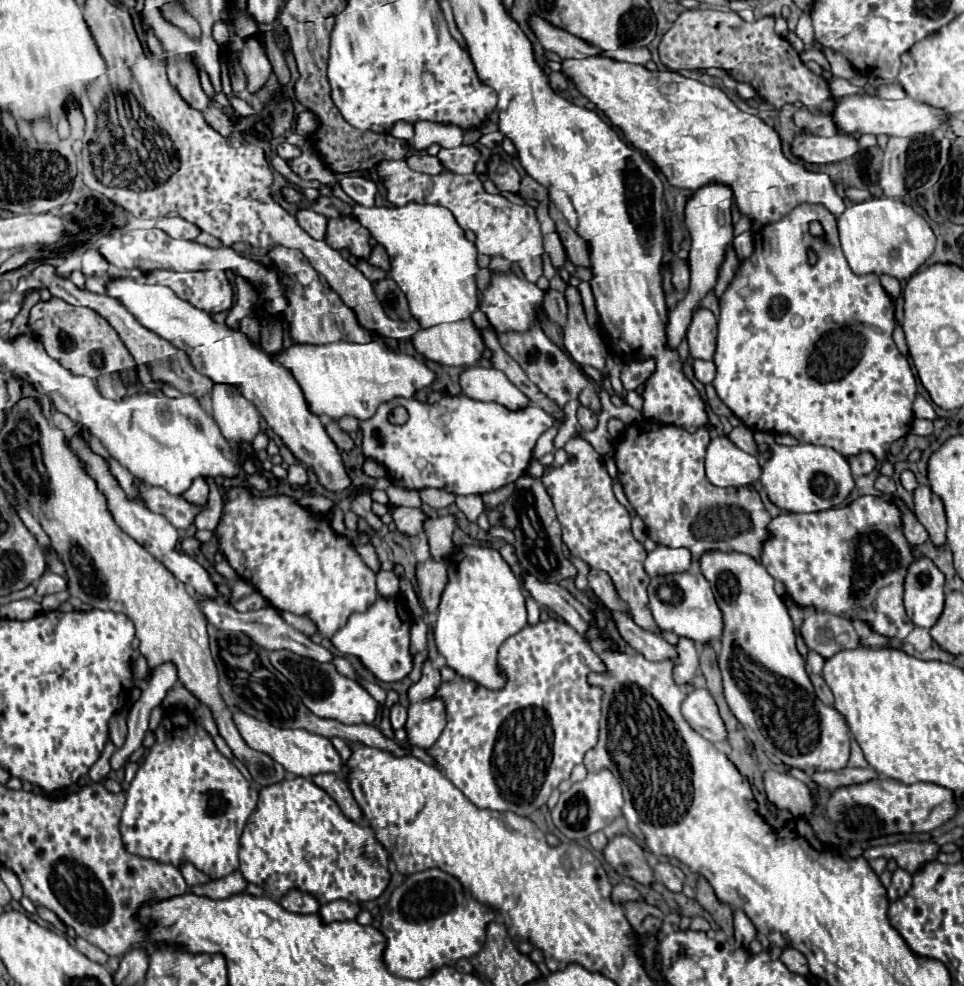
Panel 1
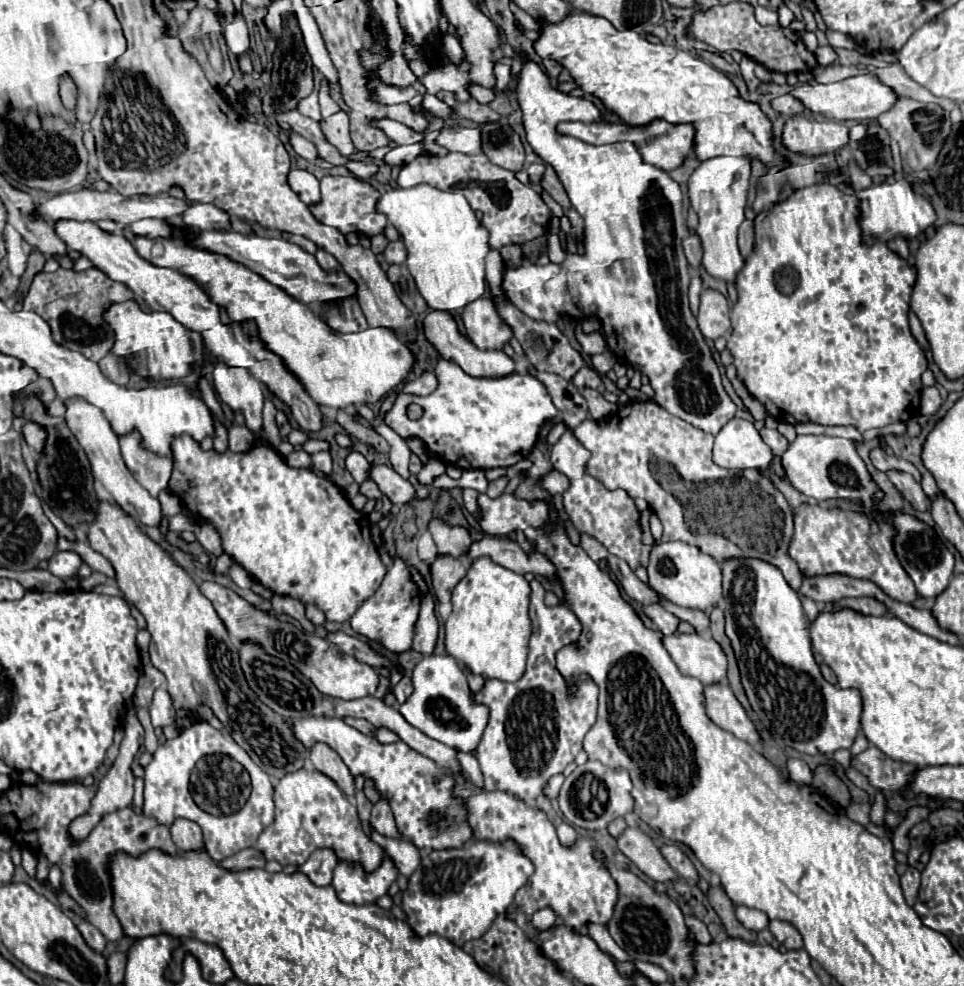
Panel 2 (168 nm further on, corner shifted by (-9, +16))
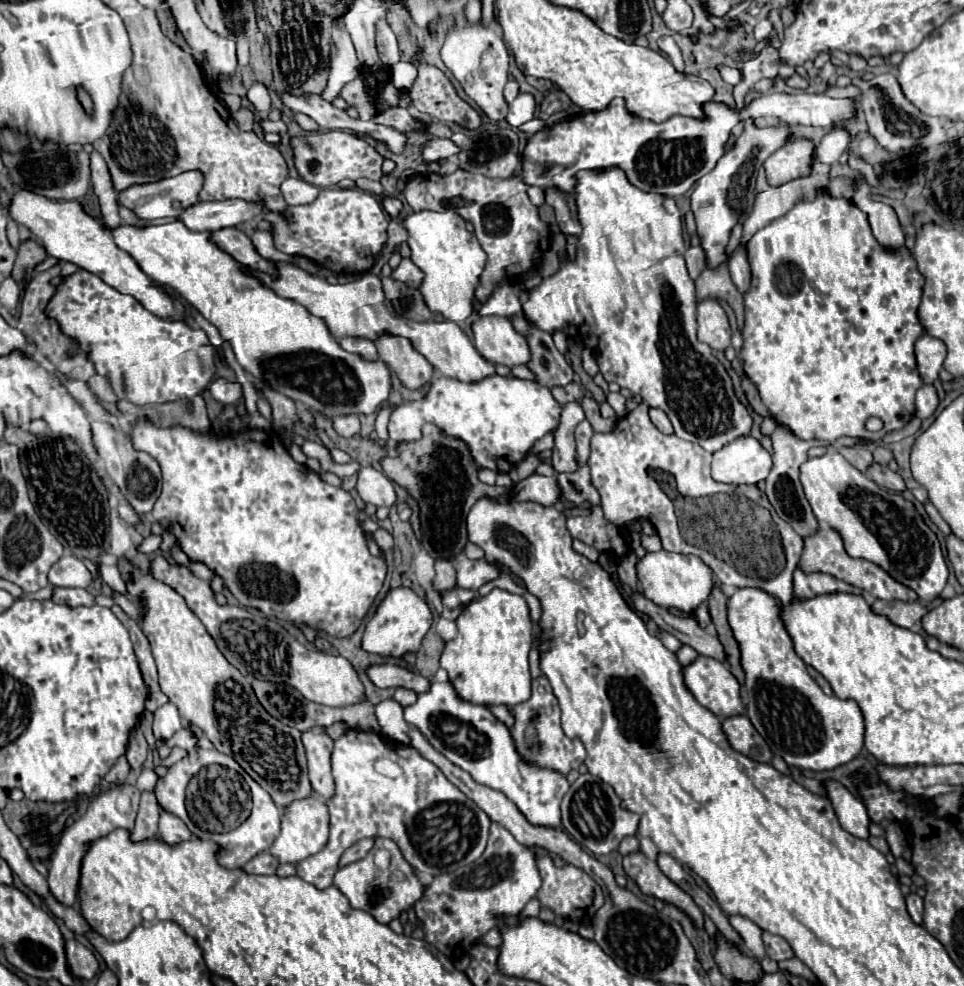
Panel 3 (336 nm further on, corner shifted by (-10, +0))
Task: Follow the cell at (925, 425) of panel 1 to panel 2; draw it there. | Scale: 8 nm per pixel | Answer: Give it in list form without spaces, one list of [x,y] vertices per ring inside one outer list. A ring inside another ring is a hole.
[[[934,386],[922,390],[920,414],[934,414],[940,408],[940,404],[942,404],[942,400],[940,400],[940,394],[938,394],[938,390]]]

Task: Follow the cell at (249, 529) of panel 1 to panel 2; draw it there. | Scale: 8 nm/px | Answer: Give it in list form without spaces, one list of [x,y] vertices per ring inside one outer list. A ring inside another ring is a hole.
[[[184,434],[174,438],[172,454],[174,472],[170,490],[182,498],[184,506],[196,520],[210,520],[222,536],[224,552],[274,594],[292,596],[304,604],[312,602],[326,614],[326,620],[346,622],[382,584],[386,566],[382,564],[378,548],[370,538],[368,516],[354,510],[330,478],[324,478],[312,470],[296,470],[286,466],[280,454],[276,454],[272,446],[264,444],[256,444],[244,454],[234,454],[230,450],[216,454],[214,450],[204,452],[198,442]]]

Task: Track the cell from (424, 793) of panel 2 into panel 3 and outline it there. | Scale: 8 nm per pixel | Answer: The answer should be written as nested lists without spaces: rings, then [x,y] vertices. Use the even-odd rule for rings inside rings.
[[[347,730],[343,736],[335,740],[333,754],[331,754],[331,766],[333,766],[333,780],[335,780],[335,796],[327,800],[329,816],[331,816],[331,830],[329,830],[329,842],[327,846],[317,852],[315,856],[307,856],[307,860],[301,860],[297,864],[297,876],[305,882],[327,888],[333,884],[333,876],[337,872],[337,862],[341,854],[355,842],[363,838],[391,838],[399,850],[403,852],[405,860],[421,874],[439,876],[445,872],[455,872],[461,866],[467,866],[475,862],[483,852],[489,838],[489,826],[491,818],[473,802],[459,792],[445,776],[431,764],[429,760],[423,760],[419,752],[411,746],[401,744],[389,744],[383,738],[377,738],[377,732],[367,730]],[[457,826],[457,842],[451,842],[449,830]]]

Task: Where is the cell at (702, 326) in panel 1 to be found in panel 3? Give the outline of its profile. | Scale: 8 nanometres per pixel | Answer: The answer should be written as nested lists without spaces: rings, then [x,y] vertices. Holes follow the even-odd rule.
[[[713,298],[699,302],[697,306],[697,338],[709,344],[713,350],[725,350],[731,344],[731,328],[725,310]]]

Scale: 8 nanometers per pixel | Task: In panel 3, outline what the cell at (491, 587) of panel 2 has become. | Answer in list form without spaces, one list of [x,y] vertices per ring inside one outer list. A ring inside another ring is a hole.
[[[491,590],[483,598],[475,598],[457,618],[459,634],[445,644],[441,668],[447,670],[449,682],[463,700],[479,706],[515,706],[531,698],[529,650],[533,640],[533,622],[527,602],[505,590]]]

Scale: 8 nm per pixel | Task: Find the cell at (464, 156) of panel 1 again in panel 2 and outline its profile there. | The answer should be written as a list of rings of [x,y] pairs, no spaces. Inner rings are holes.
[[[444,128],[436,142],[450,152],[482,154],[482,138],[478,128]]]

